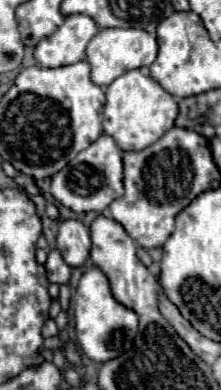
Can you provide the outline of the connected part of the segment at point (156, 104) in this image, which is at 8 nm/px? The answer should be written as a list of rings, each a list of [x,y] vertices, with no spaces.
[[[131,69],[107,87],[107,103],[103,109],[103,133],[111,135],[123,151],[141,151],[155,143],[177,117],[177,101],[153,77],[141,69]]]

